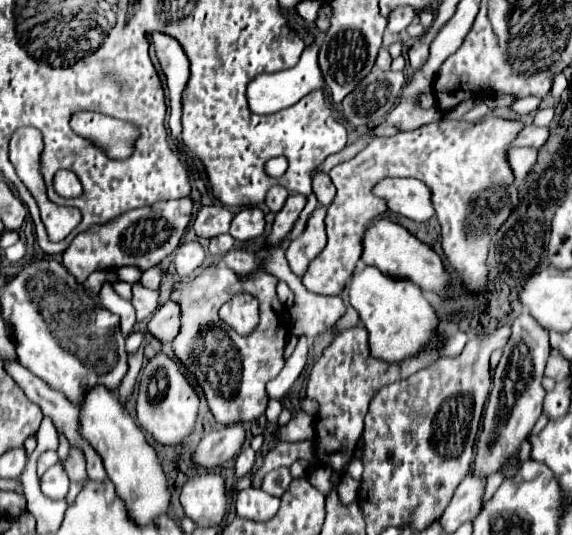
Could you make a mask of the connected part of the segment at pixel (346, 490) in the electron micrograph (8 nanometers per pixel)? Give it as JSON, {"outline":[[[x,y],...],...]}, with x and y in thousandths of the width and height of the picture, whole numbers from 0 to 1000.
{"outline":[[[596,890],[593,927],[600,931],[600,938],[624,935],[624,916],[628,916],[628,901],[624,901],[624,897],[617,897],[614,890]]]}

